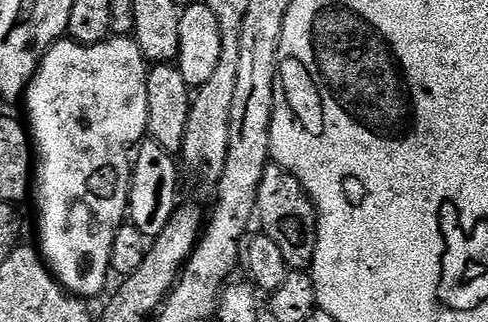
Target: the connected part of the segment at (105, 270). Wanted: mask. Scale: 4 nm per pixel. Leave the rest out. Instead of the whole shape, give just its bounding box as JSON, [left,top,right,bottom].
[23,36,147,300]

